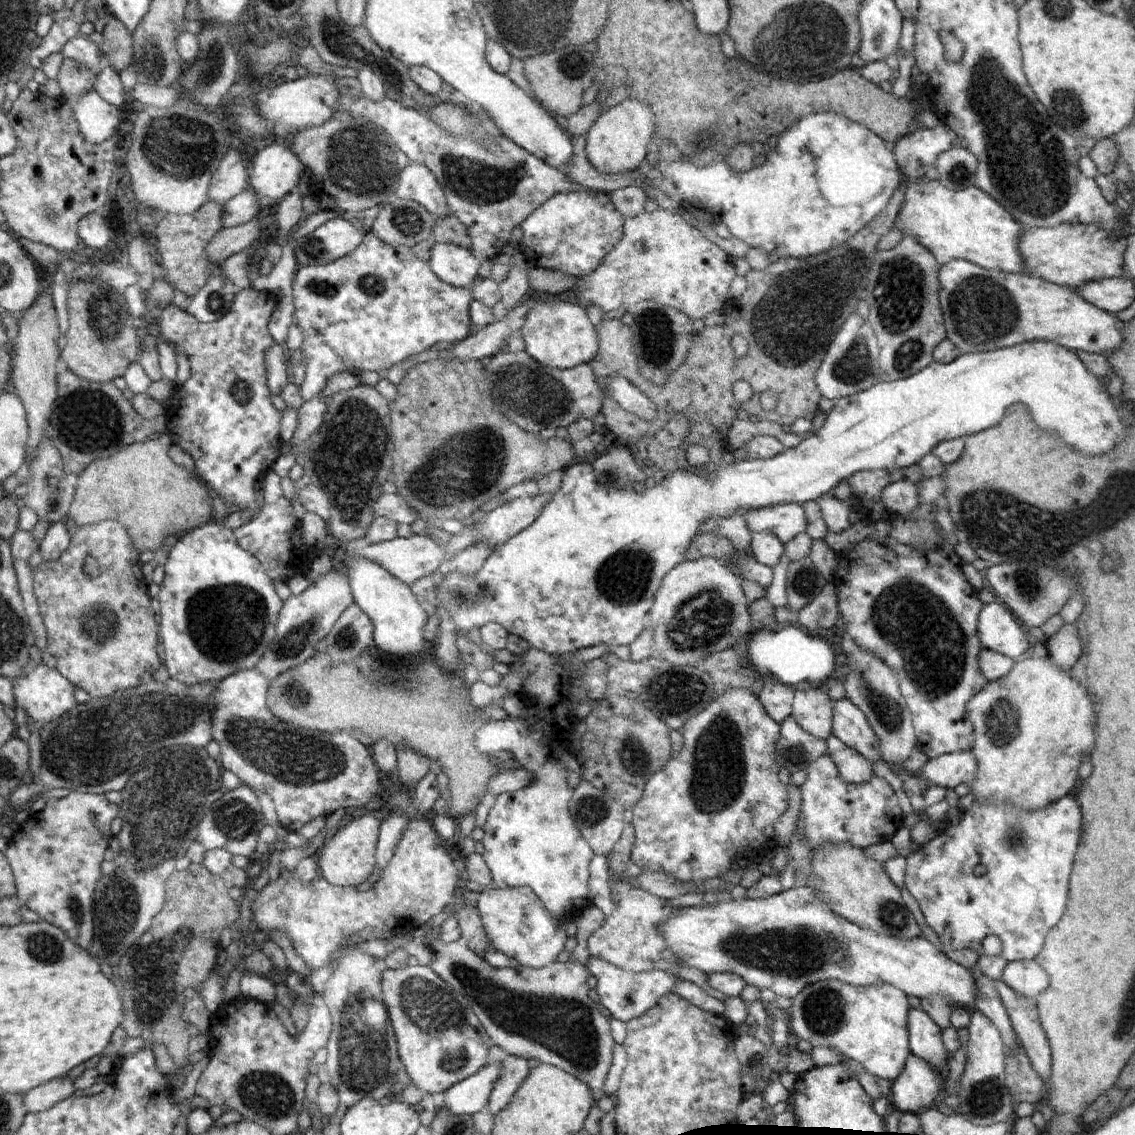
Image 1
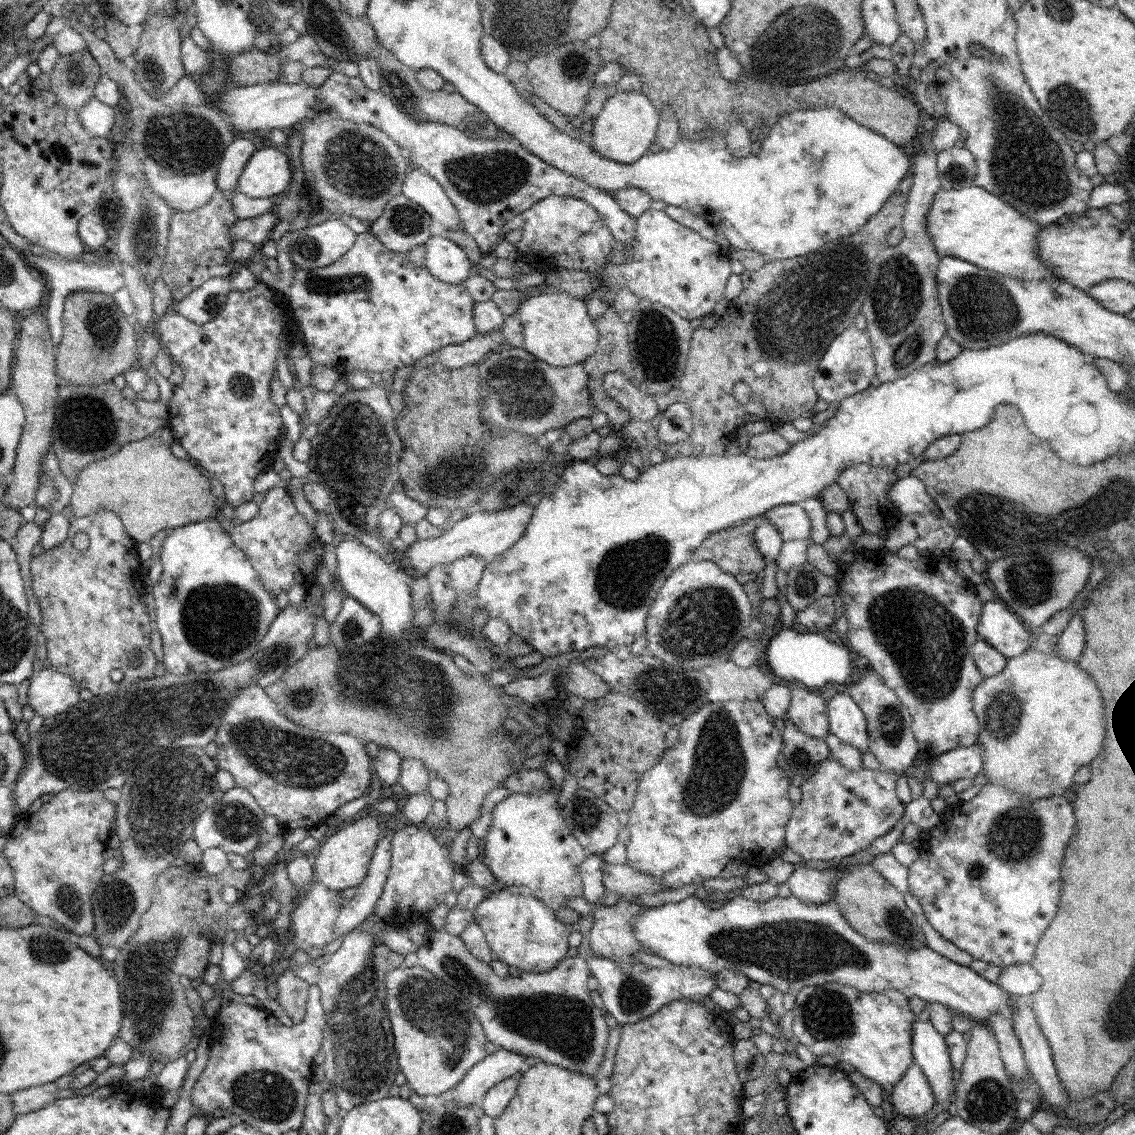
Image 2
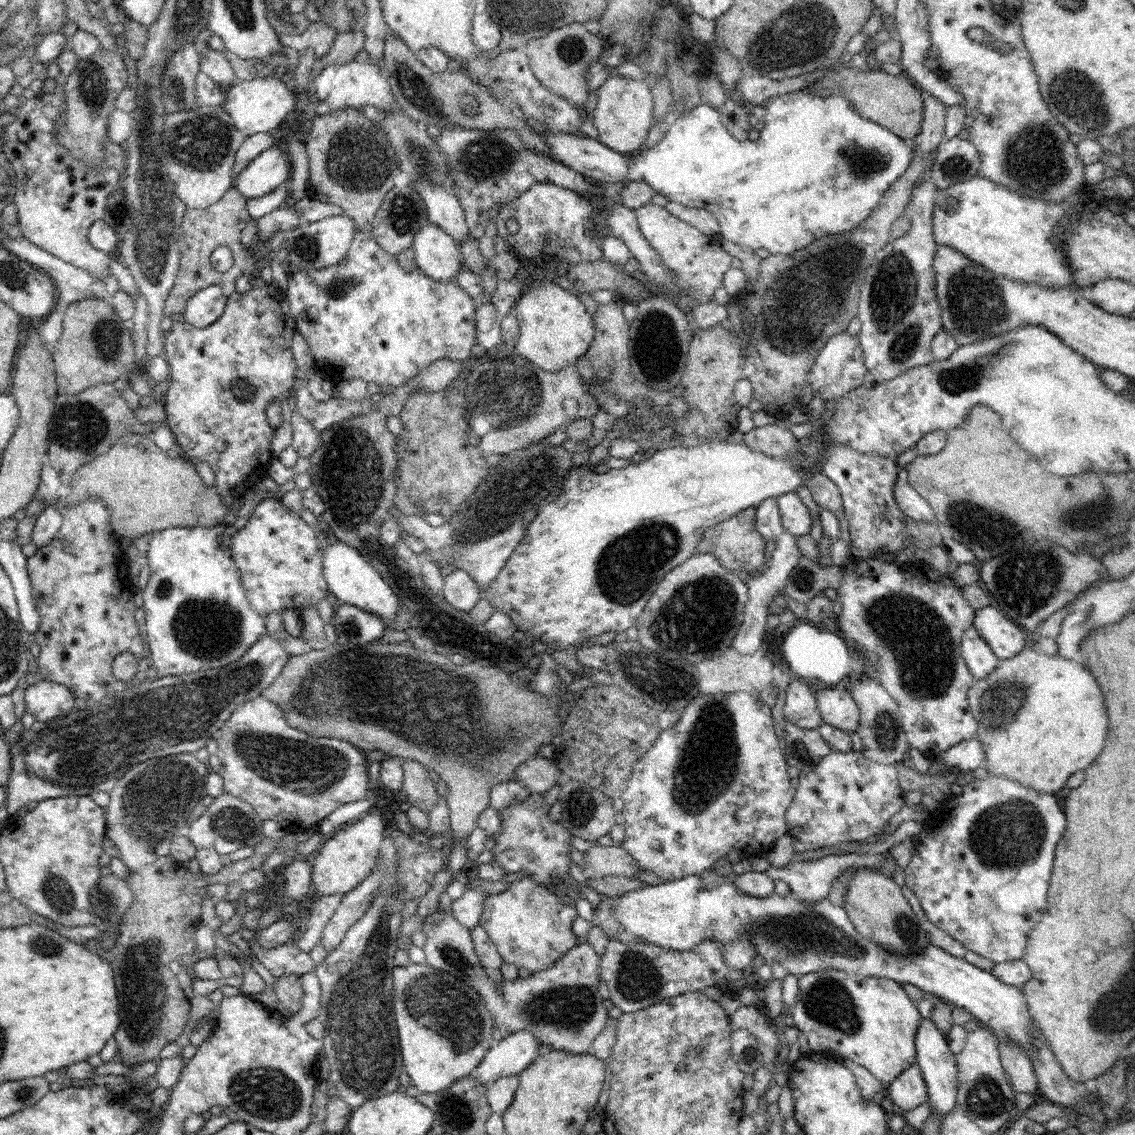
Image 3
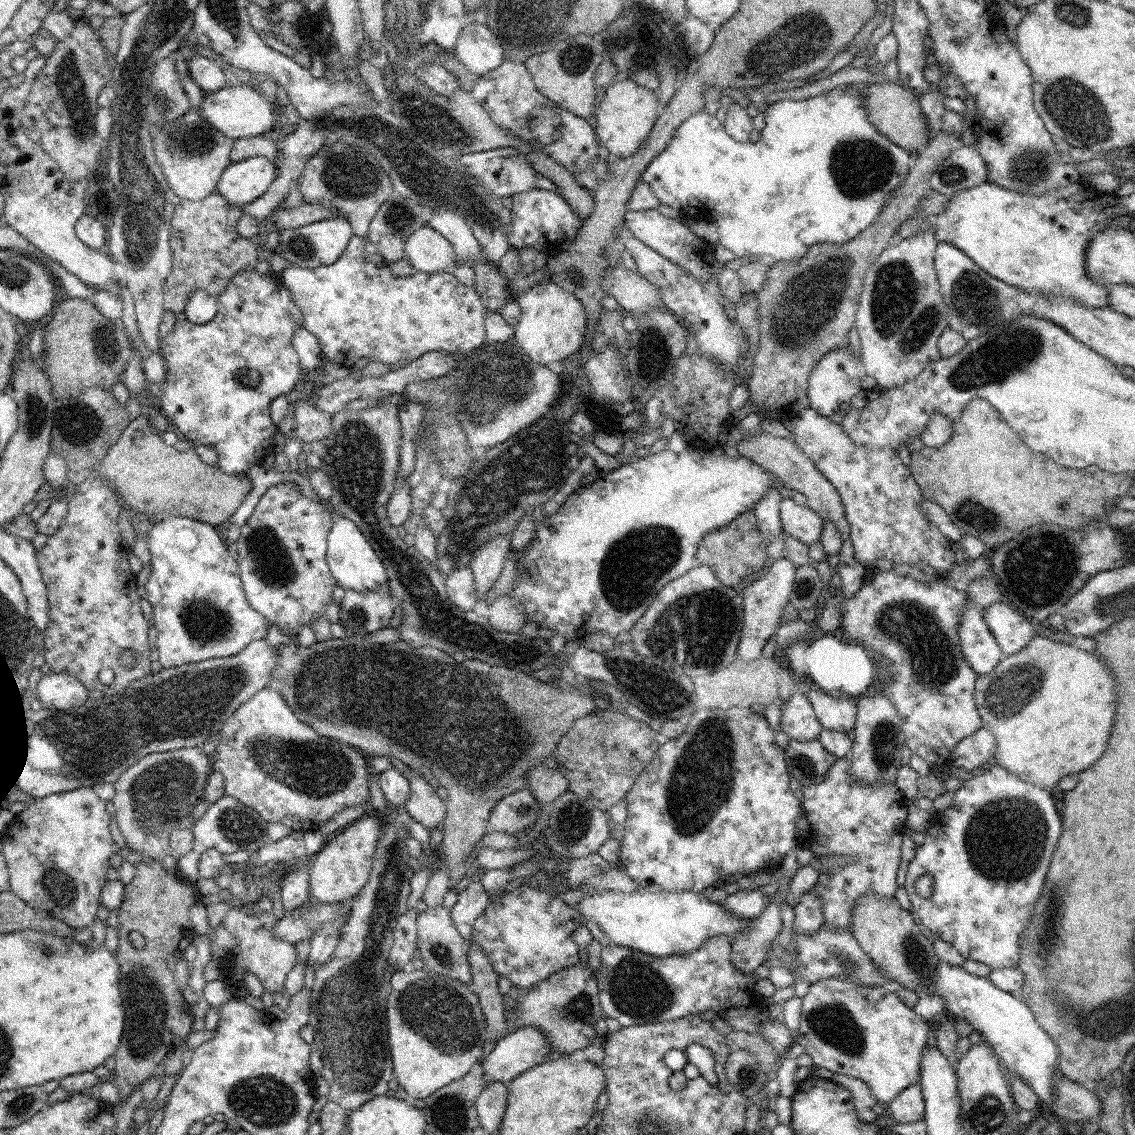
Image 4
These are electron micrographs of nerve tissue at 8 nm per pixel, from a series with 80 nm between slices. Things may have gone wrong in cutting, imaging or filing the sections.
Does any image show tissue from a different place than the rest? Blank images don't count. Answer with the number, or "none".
none

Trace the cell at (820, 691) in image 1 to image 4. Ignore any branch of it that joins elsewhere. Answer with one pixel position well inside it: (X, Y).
(799, 722)

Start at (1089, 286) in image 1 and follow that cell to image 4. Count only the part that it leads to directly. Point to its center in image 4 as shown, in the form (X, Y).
(1128, 300)

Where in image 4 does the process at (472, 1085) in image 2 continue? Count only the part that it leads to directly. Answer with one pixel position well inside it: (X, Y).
(519, 1051)

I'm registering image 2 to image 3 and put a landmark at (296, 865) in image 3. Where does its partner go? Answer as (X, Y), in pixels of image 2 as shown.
(296, 866)

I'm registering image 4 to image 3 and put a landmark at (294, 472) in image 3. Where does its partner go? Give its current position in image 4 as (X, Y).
(299, 458)

